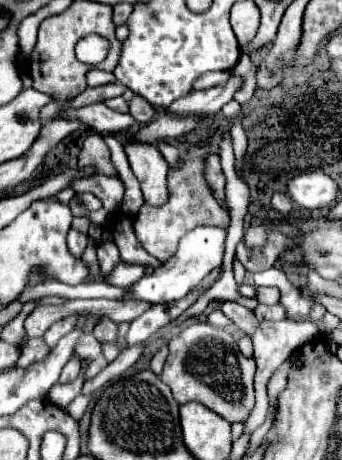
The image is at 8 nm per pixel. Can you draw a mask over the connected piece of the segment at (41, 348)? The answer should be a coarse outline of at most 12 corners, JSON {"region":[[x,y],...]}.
{"region":[[42,338],[22,344],[18,366],[30,366],[50,352]]}

